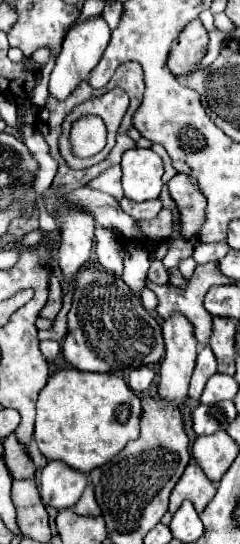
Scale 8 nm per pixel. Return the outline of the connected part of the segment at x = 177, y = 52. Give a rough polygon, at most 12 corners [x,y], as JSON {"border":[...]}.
{"border":[[189,22],[171,44],[167,68],[175,76],[205,56],[209,34]]}

